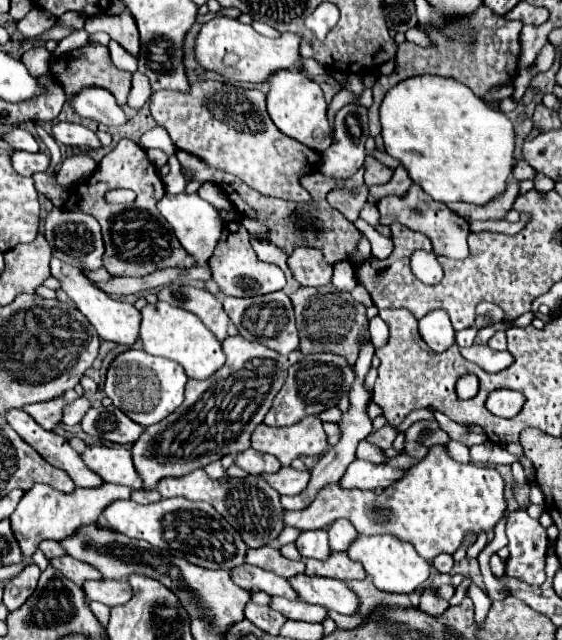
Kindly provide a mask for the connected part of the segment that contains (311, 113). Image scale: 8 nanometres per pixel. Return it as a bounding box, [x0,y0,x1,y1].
[267,69,333,151]

